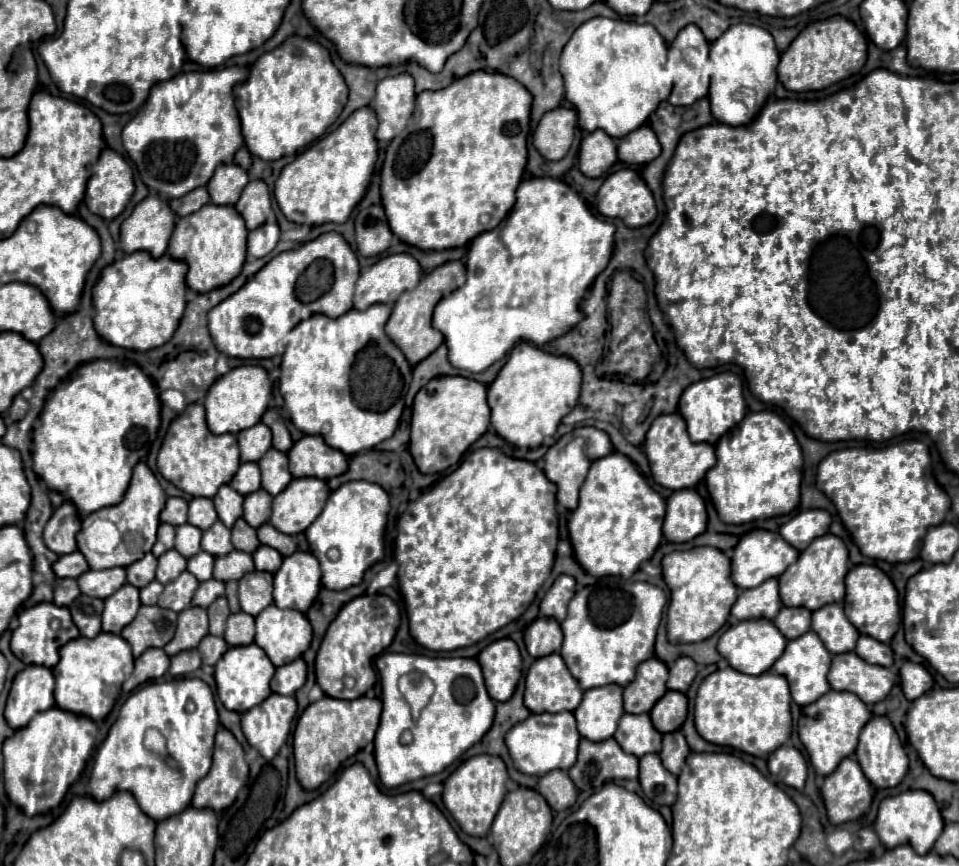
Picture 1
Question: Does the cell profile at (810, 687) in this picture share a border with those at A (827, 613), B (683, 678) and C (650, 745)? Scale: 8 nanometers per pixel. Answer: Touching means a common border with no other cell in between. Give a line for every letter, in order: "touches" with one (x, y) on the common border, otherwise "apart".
A: touches (822, 641)
B: apart
C: apart

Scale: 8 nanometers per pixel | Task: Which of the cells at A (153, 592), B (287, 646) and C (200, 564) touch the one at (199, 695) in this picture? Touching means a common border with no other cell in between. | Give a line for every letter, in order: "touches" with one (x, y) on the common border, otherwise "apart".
A: apart
B: apart
C: apart

